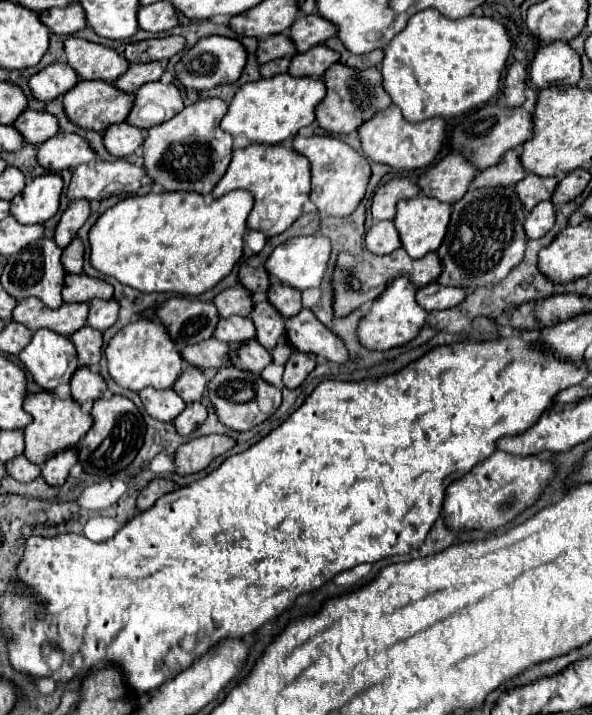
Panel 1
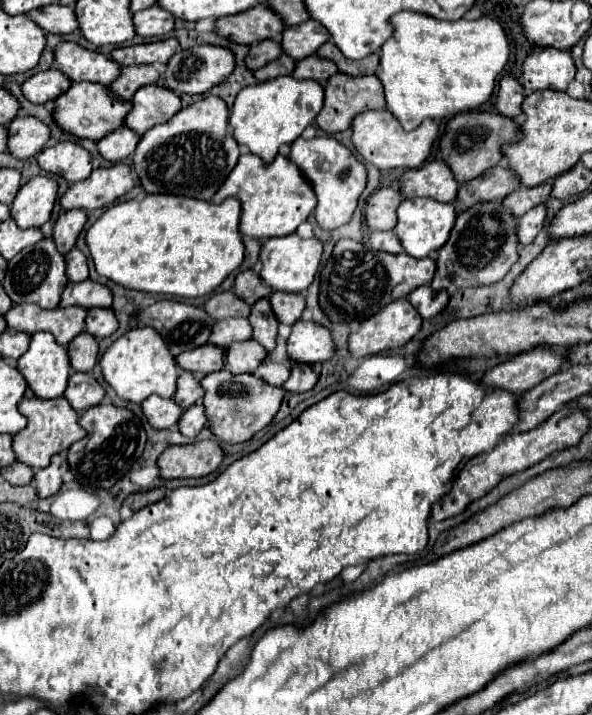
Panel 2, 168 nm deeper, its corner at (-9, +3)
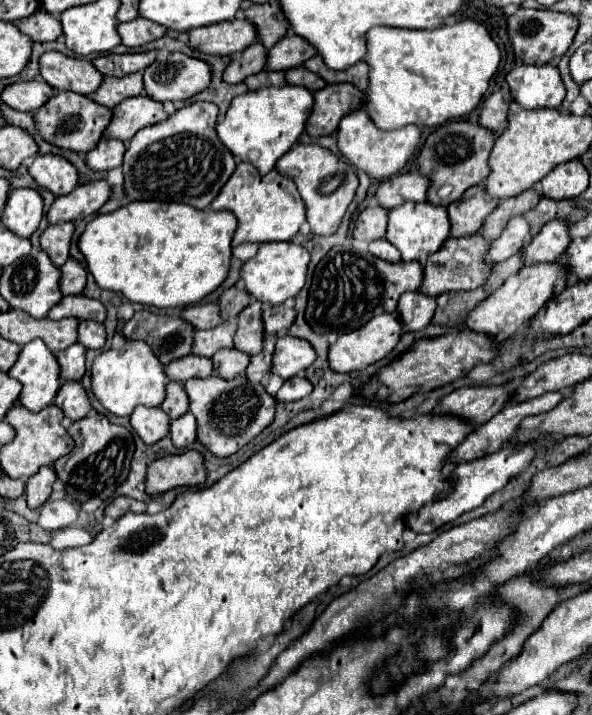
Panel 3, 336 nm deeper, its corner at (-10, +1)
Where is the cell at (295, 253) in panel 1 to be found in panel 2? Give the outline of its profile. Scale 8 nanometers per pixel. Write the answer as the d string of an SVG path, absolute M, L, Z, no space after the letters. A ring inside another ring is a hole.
M289 234L283 238L269 238L263 242L261 252L259 252L259 260L263 264L259 276L275 292L303 294L307 286L313 282L313 276L321 260L321 252L323 252L323 244L317 238L303 240L297 234Z

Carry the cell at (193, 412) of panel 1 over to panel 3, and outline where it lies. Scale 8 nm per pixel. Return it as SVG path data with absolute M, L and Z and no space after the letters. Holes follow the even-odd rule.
M186 412L184 416L172 420L170 438L176 448L190 446L196 440L196 418L190 412Z

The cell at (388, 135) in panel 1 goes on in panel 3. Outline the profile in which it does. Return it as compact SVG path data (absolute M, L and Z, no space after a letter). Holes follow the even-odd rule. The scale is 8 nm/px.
M364 108L350 112L346 118L342 118L338 128L338 148L340 152L360 170L364 170L368 176L384 180L392 174L400 172L406 162L416 154L420 144L420 128L418 126L406 126L394 132L384 132L376 128L376 124L370 120L368 112Z

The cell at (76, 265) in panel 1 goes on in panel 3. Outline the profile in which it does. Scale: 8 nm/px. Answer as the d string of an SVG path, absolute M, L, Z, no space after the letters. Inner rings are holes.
M68 258L68 262L62 266L62 280L60 280L60 288L62 294L82 294L86 286L86 270L82 268L82 264L74 258Z

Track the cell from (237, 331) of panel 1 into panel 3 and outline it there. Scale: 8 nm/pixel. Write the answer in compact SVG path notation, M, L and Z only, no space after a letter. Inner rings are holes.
M224 322L224 324L220 324L218 328L198 330L198 336L196 336L194 352L192 352L192 354L212 358L218 350L222 350L222 348L232 348L232 346L234 346L236 328L238 328L236 322Z

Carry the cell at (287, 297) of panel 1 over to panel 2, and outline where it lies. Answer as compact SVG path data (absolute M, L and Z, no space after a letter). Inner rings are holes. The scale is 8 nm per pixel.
M273 292L273 296L269 298L273 314L277 318L277 322L281 324L293 324L301 318L303 310L305 310L305 298L301 294L281 294L281 292Z

